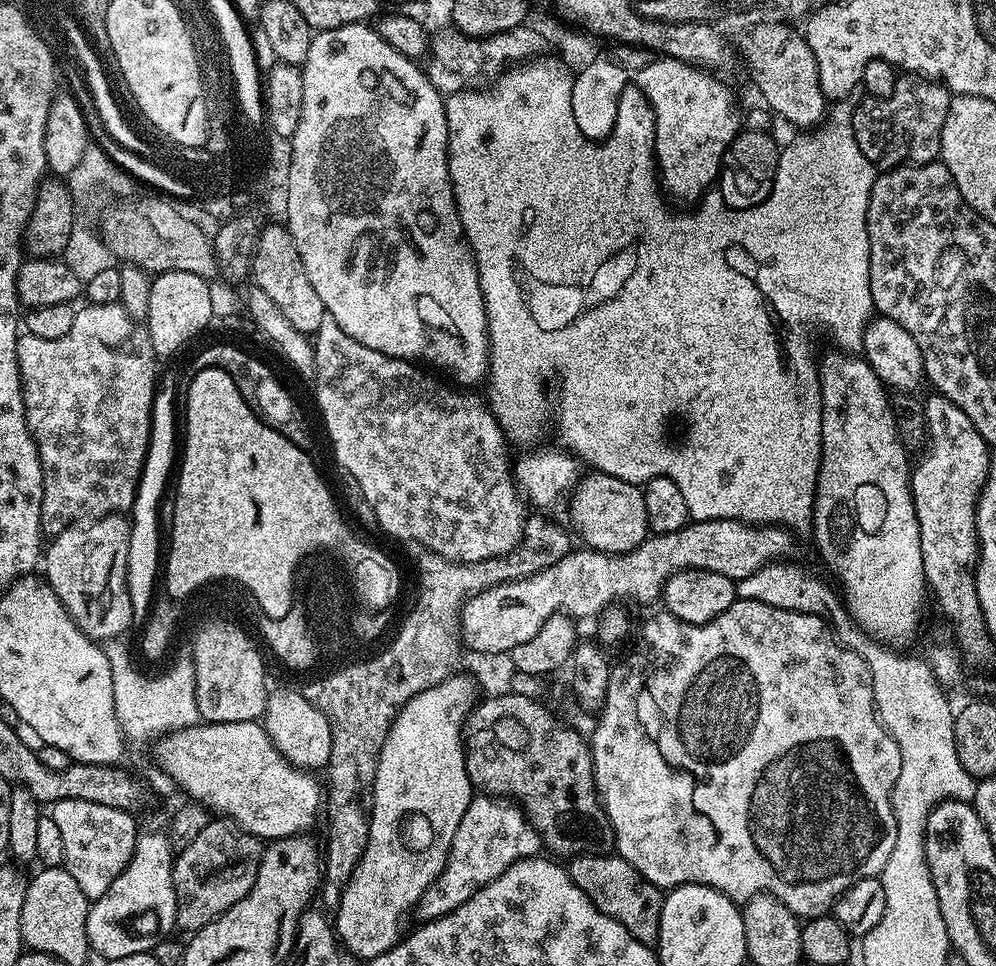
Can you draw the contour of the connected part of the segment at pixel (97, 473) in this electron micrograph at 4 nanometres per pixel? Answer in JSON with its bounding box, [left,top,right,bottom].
[16,303,158,537]

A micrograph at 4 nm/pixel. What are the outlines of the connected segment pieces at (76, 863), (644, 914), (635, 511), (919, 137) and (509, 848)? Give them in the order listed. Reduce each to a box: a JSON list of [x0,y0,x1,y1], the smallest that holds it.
[[50,800,138,901],[567,852,665,946],[567,470,650,552],[852,75,953,170],[415,794,541,922]]

